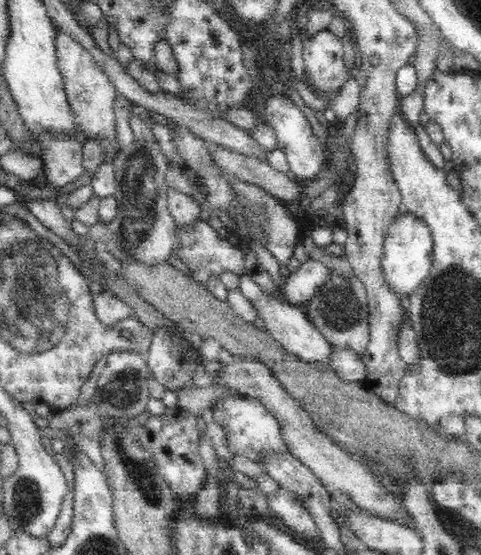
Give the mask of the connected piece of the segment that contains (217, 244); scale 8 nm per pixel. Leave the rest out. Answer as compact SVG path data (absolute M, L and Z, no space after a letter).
M204 221L192 233L178 229L183 245L186 274L193 283L202 283L208 273L232 273L242 279L247 276L242 252L228 238L220 238L216 231Z

